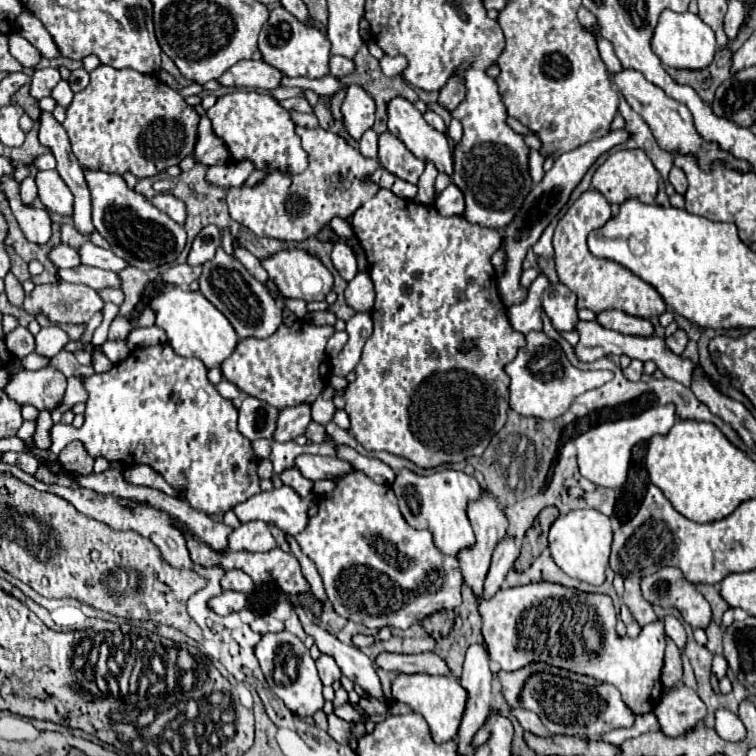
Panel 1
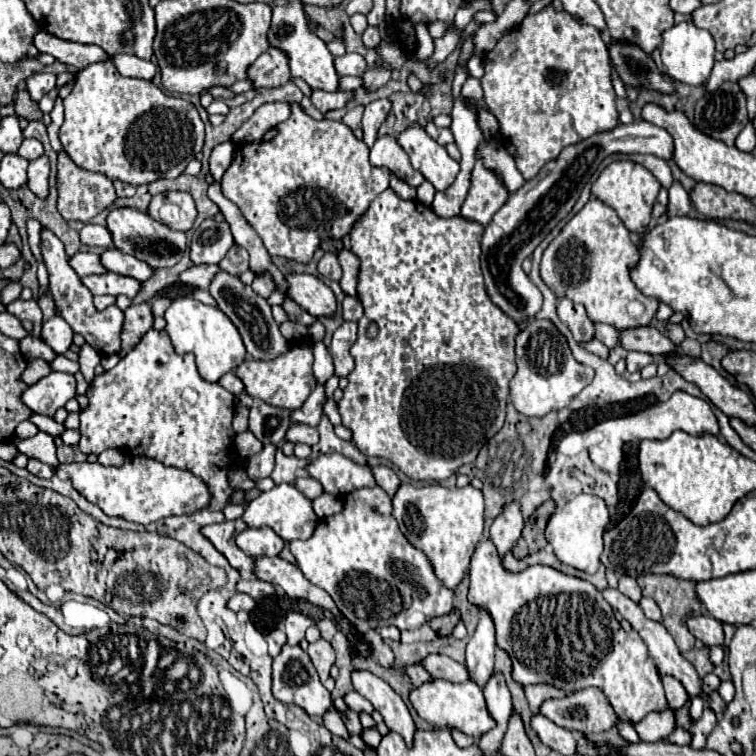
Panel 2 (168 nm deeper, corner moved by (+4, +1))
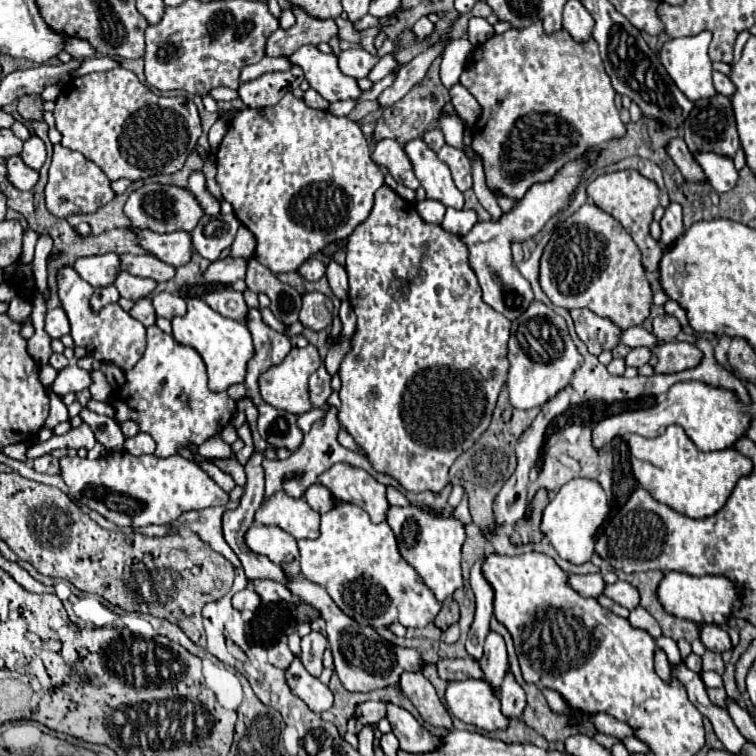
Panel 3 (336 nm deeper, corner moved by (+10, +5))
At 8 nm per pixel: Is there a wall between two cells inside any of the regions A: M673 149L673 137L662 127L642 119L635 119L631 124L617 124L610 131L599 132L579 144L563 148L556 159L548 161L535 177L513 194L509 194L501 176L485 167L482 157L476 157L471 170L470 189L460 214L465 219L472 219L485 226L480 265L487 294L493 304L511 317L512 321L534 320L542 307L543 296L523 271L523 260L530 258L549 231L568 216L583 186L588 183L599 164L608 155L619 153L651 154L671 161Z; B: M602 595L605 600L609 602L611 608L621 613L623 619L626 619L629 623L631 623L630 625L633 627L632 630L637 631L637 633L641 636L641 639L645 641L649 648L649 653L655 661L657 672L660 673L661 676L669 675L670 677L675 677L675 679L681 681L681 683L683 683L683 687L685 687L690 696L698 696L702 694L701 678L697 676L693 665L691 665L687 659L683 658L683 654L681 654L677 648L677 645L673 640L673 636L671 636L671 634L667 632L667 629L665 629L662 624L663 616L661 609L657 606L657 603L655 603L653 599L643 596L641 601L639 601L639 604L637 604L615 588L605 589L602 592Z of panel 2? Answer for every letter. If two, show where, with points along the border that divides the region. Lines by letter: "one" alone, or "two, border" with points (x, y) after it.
A: two, border (510, 194), (502, 206), (490, 218), (486, 226)
B: two, border (639, 604), (638, 606), (649, 618), (661, 623)

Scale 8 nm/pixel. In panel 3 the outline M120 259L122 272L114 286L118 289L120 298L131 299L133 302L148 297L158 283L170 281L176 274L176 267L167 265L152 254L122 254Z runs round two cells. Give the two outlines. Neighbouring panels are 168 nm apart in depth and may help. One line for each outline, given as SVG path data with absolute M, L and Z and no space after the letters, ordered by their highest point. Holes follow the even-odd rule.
M122 254L120 256L122 271L138 275L138 277L148 277L155 280L156 283L170 281L174 279L176 267L167 265L158 257L152 254L148 255L130 255Z
M125 271L120 272L120 275L115 280L114 286L120 293L120 298L131 299L133 302L140 301L144 297L148 297L158 283L148 277L138 277Z

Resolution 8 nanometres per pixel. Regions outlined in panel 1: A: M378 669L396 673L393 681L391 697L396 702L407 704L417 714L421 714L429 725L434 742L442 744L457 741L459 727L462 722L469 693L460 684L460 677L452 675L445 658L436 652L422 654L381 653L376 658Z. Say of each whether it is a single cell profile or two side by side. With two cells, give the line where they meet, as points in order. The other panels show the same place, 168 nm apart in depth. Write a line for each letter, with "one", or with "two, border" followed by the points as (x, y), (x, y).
A: two, border (397, 674), (399, 672), (423, 672), (451, 675)

